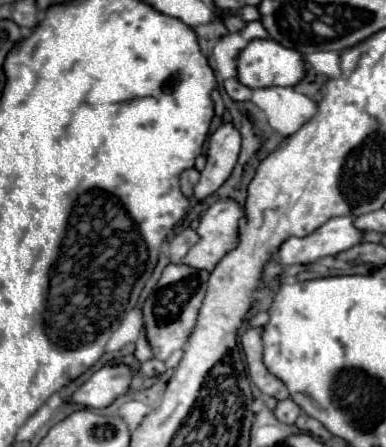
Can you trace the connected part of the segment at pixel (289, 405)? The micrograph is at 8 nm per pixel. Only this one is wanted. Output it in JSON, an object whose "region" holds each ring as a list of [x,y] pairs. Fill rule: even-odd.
{"region":[[[287,398],[287,400],[281,400],[281,402],[277,402],[277,408],[275,408],[275,418],[279,420],[279,422],[283,422],[283,424],[295,424],[295,420],[297,420],[297,416],[301,414],[301,408],[291,400],[291,398]]]}

